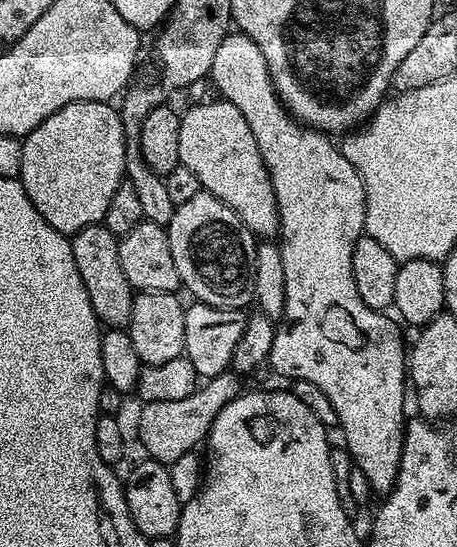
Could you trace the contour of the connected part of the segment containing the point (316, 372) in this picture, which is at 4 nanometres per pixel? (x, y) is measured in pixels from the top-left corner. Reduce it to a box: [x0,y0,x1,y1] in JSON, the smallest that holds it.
[208,34,408,494]

